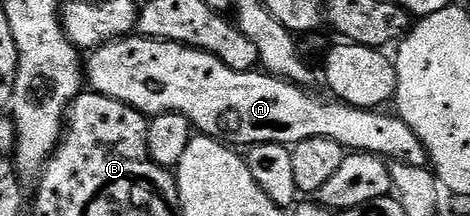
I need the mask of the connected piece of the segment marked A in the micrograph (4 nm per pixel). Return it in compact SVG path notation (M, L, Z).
M133 34L123 40L115 40L112 44L103 44L91 53L92 56L86 60L86 80L90 85L91 91L101 92L103 96L109 96L115 100L121 100L123 104L129 104L132 108L137 108L139 112L144 113L145 117L160 116L163 112L177 112L187 118L189 124L197 133L211 136L213 138L223 137L229 145L232 146L251 146L253 144L286 144L294 145L302 142L306 138L330 138L334 142L338 142L346 150L355 150L358 152L372 152L375 156L382 156L389 161L397 160L403 164L410 166L418 166L419 168L428 168L430 157L426 146L418 138L418 134L414 134L414 130L410 130L410 126L406 126L406 122L401 120L399 115L383 116L385 113L380 110L369 110L366 108L351 108L350 105L343 102L337 102L335 99L319 100L309 89L300 87L299 84L289 84L286 80L280 80L276 76L269 76L260 70L251 72L239 72L238 70L230 70L230 66L226 66L217 56L212 56L208 52L202 52L199 48L188 48L185 44L175 44L173 40L149 40L147 36Z

